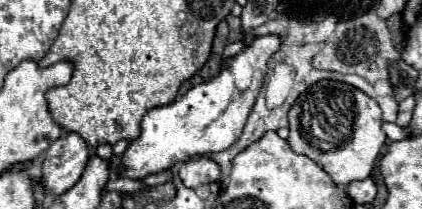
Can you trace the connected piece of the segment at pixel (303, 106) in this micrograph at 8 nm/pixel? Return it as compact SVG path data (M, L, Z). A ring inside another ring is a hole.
M319 81L301 93L291 107L287 141L295 153L309 157L329 173L335 185L347 187L349 183L363 181L371 175L375 159L387 139L381 125L381 109L375 99L339 81ZM313 117L327 135L313 135Z

